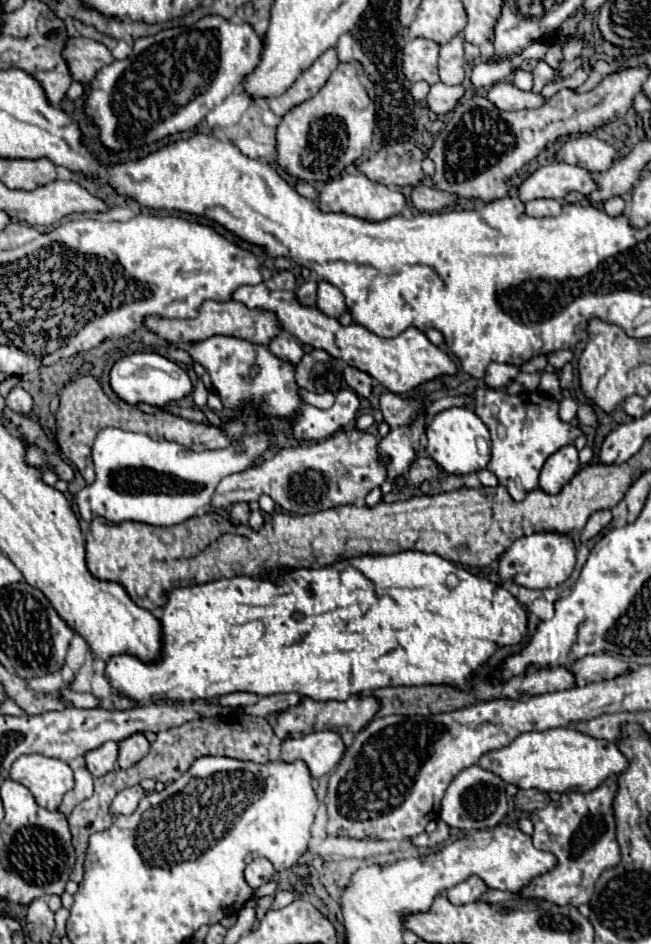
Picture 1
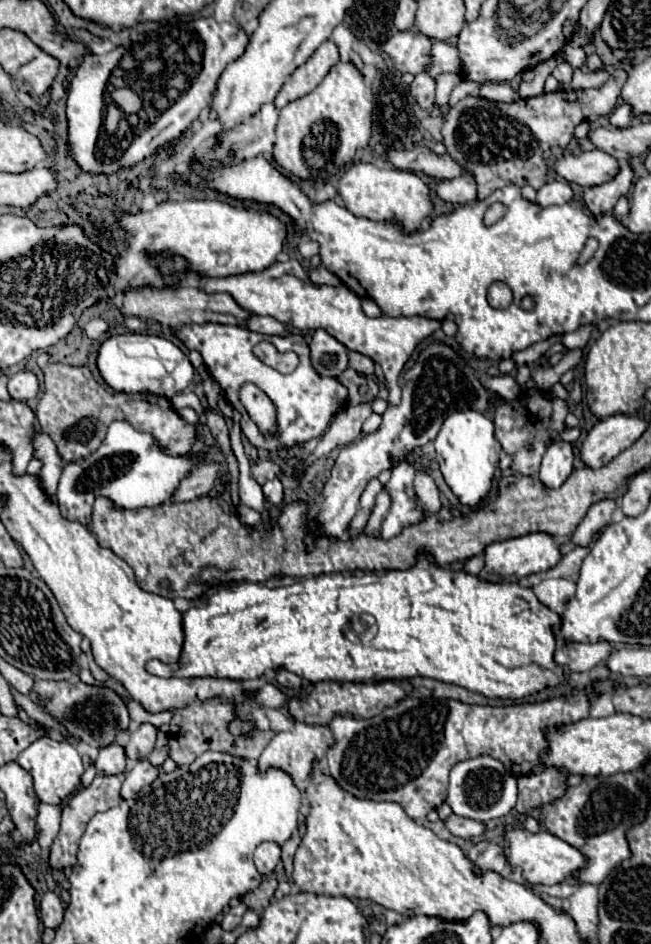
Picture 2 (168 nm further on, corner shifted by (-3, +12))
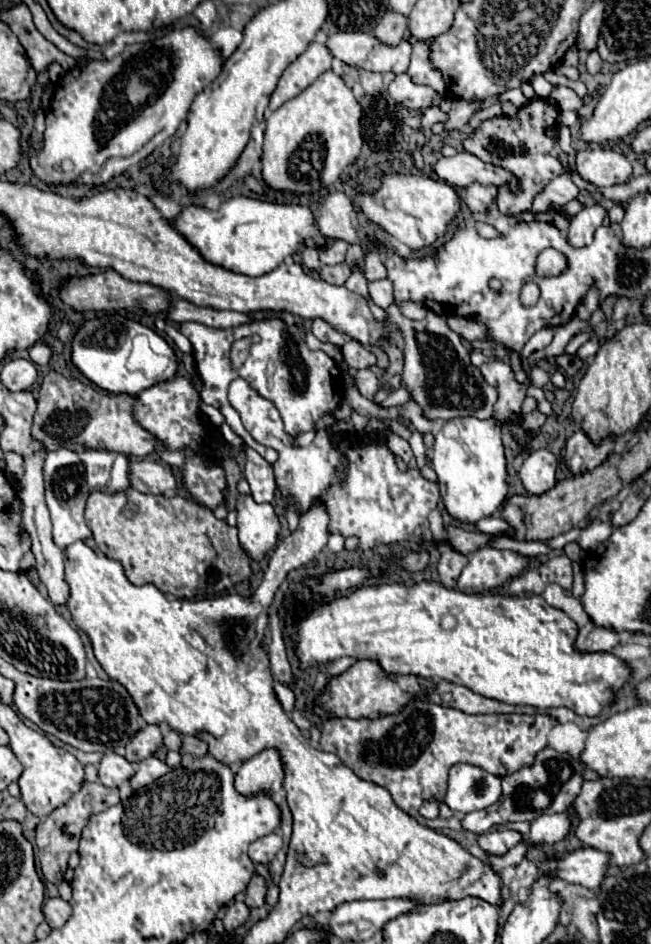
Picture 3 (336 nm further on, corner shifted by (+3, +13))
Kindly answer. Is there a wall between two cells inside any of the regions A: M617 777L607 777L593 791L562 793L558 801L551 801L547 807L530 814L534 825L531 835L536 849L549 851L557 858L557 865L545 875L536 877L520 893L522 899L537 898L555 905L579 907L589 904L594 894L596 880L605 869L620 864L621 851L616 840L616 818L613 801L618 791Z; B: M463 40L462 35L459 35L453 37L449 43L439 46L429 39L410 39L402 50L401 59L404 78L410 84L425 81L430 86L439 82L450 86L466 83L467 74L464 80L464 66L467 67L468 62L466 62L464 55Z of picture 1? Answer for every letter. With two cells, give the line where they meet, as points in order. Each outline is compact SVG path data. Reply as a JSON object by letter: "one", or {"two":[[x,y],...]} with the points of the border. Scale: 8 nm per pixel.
{"A":"one","B":{"two":[[439,46],[437,71],[440,81]]}}

